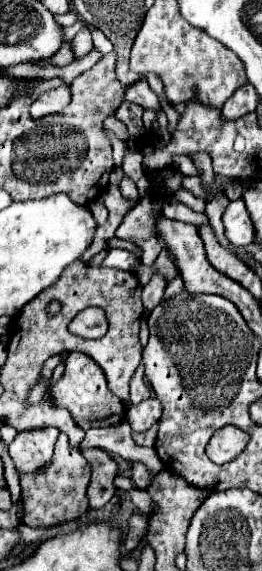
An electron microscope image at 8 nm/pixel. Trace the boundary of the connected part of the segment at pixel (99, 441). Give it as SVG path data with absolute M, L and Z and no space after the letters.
M122 420L118 426L108 426L108 428L92 428L86 432L86 446L98 446L104 450L110 450L112 454L118 454L126 460L142 462L146 464L152 472L158 472L164 468L164 464L158 460L158 454L154 448L138 446L132 438L132 428L126 420Z

